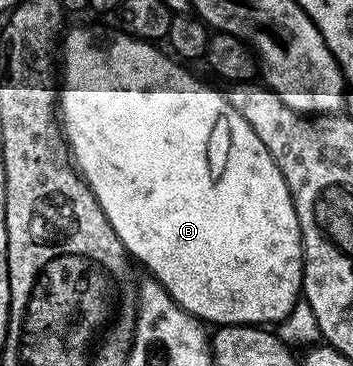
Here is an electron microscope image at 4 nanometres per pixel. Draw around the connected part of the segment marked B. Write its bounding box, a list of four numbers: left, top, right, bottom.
[57,27,303,325]

